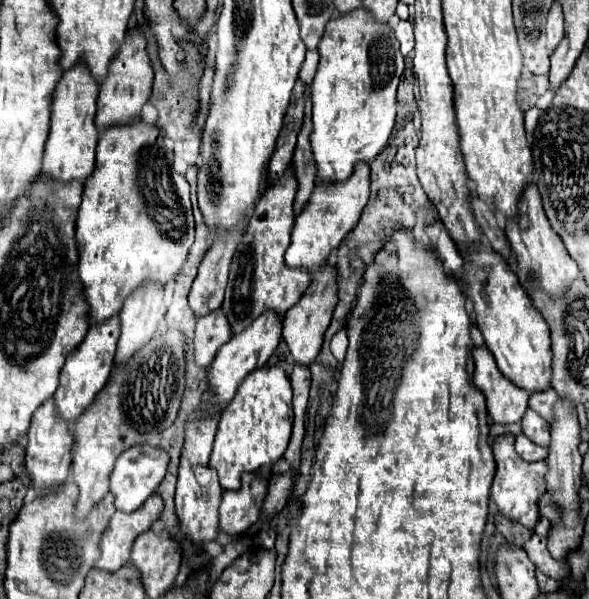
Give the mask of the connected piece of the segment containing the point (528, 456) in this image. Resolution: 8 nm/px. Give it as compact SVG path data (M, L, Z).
M523 433L515 437L515 449L517 449L519 457L523 457L525 461L541 461L541 459L545 459L545 455L547 455L547 449L545 449L545 447L535 445L535 443L529 441Z

